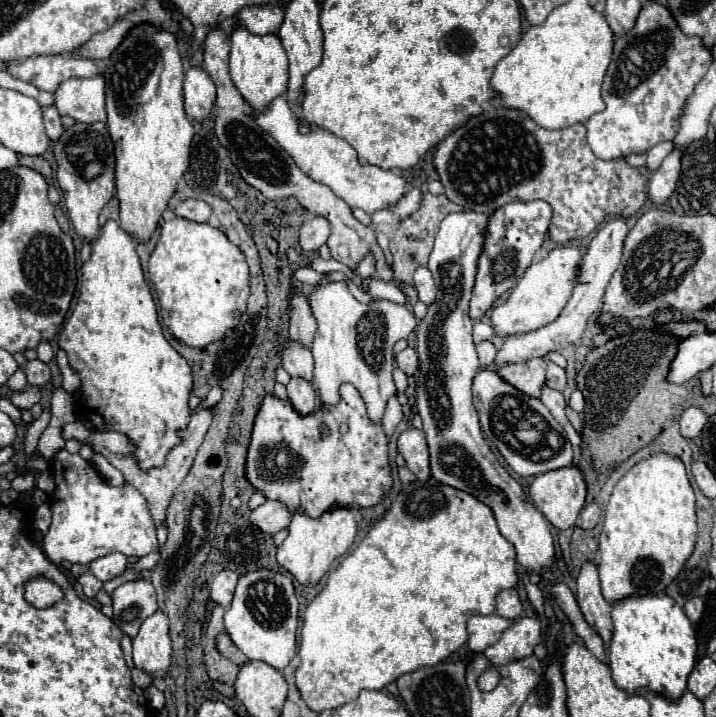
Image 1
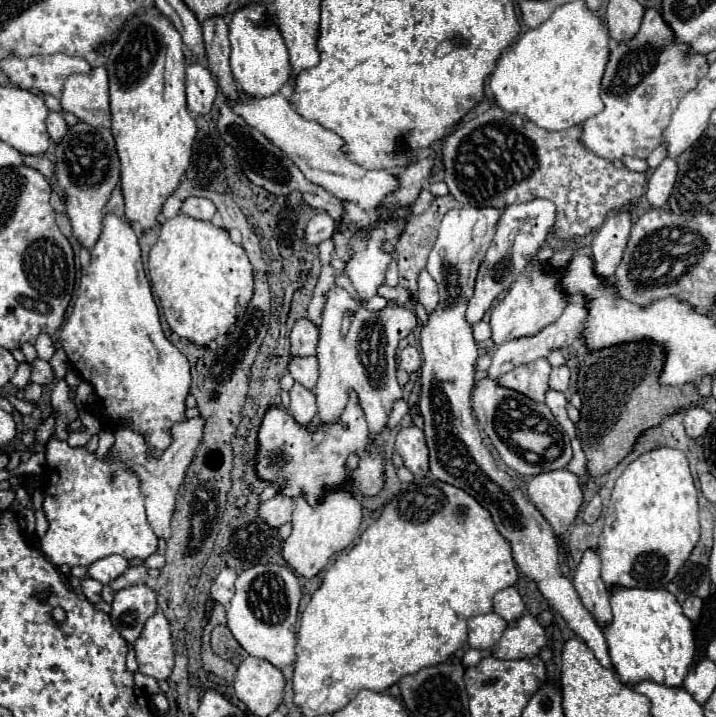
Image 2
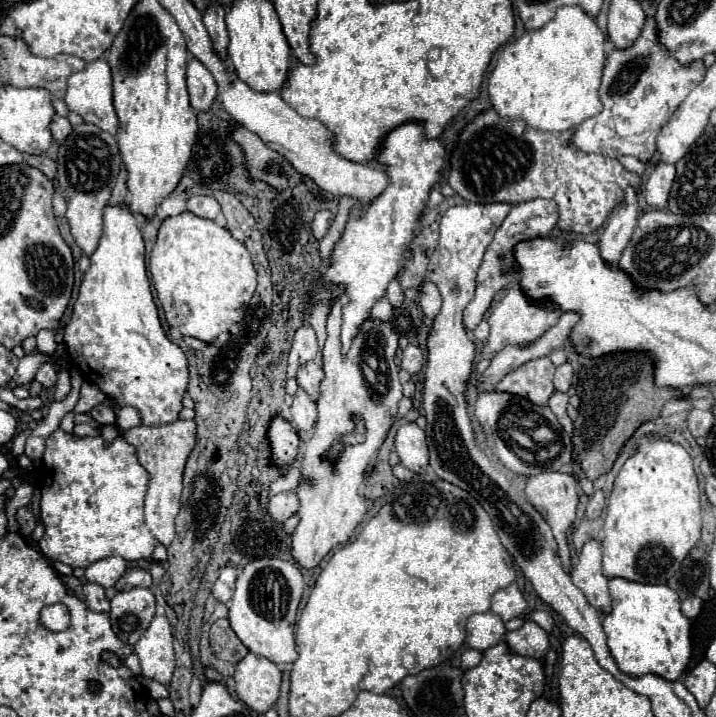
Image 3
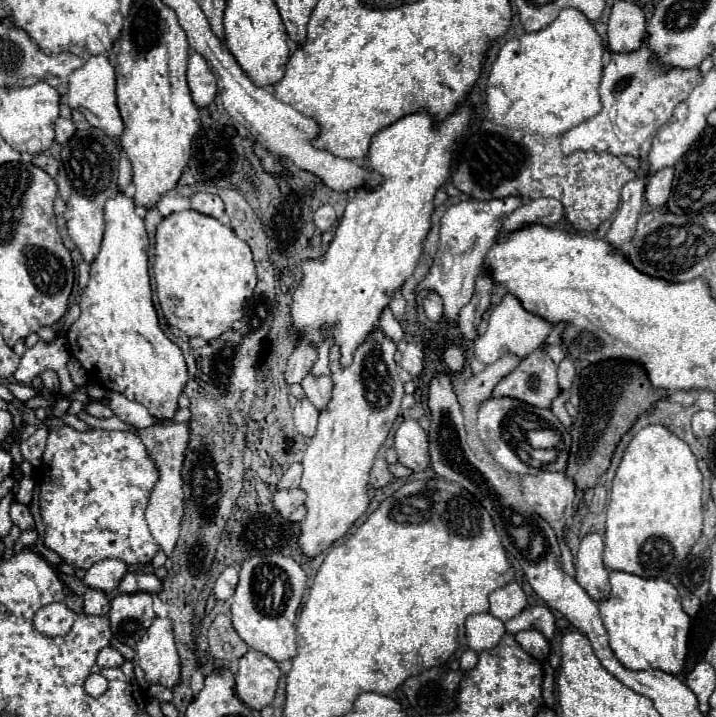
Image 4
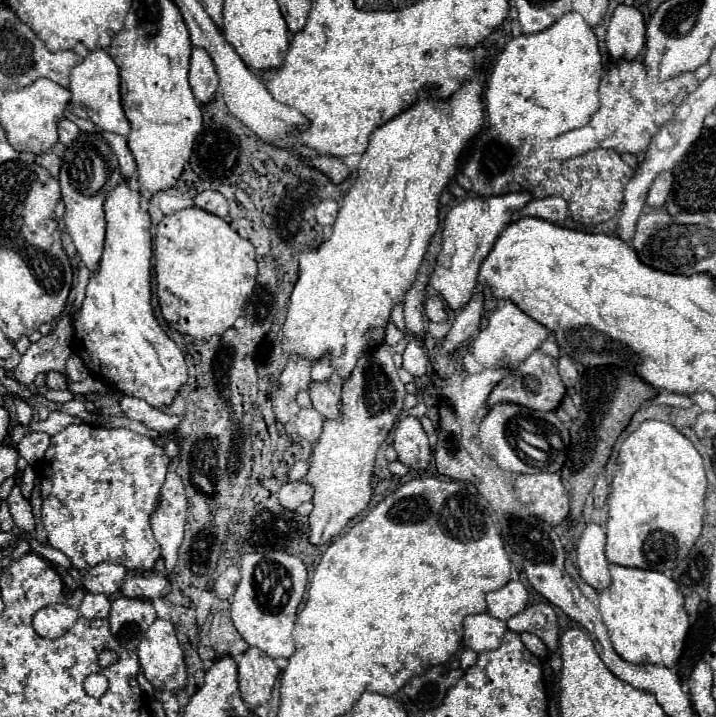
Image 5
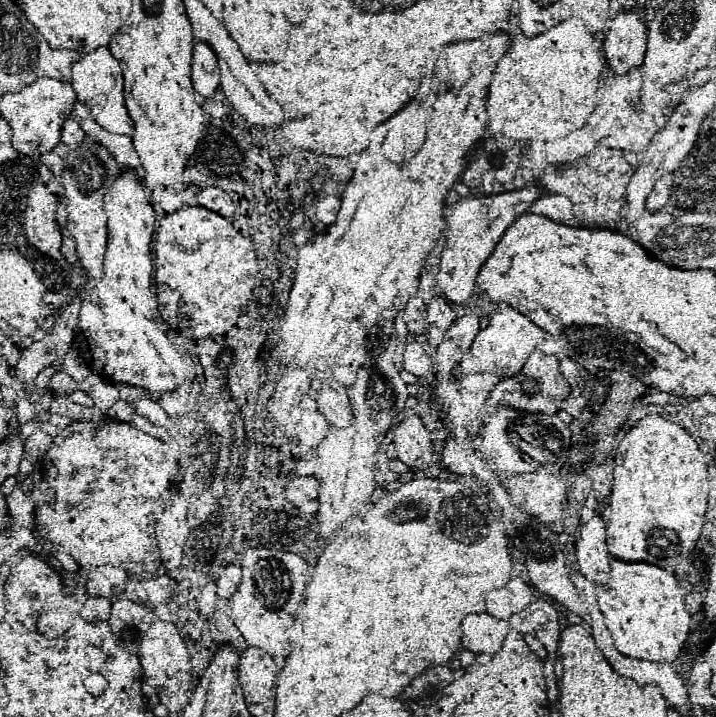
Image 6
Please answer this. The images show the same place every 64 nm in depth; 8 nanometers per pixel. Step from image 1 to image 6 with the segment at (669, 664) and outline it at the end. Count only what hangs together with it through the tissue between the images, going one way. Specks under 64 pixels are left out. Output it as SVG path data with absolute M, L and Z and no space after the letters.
M610 560L612 578L608 584L596 588L598 606L604 614L604 624L612 646L634 660L672 662L682 640L690 628L684 612L684 590L678 580L656 564Z

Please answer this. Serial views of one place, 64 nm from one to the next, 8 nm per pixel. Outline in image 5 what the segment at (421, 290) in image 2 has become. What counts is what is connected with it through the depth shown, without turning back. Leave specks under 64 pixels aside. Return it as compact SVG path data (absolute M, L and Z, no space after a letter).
M432 294L430 298L426 298L424 314L426 314L428 320L432 320L432 322L444 322L444 320L446 320L446 304L444 304L442 296Z

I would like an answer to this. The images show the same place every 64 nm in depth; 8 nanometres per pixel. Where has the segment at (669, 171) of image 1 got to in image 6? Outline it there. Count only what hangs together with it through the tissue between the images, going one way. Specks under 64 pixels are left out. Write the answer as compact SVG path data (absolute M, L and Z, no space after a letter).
M666 174L666 176L660 176L660 178L656 180L656 184L652 186L650 194L648 194L646 200L644 200L644 208L646 208L648 212L652 212L652 214L658 212L660 206L666 202L668 192L670 192L670 176Z

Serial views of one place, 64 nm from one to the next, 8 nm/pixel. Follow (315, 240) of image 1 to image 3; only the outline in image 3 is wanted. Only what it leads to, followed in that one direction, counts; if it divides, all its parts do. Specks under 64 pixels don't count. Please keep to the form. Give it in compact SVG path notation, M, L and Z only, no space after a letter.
M320 210L320 212L316 212L316 216L314 216L314 220L312 220L312 232L314 232L314 236L316 236L318 240L328 232L332 220L334 220L334 214L332 214L330 210Z

